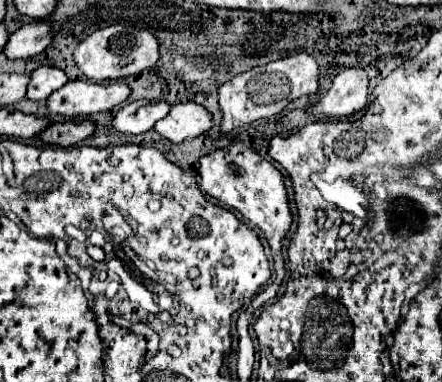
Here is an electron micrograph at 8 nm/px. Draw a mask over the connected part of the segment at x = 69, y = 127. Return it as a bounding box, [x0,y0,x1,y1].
[35,121,95,147]

